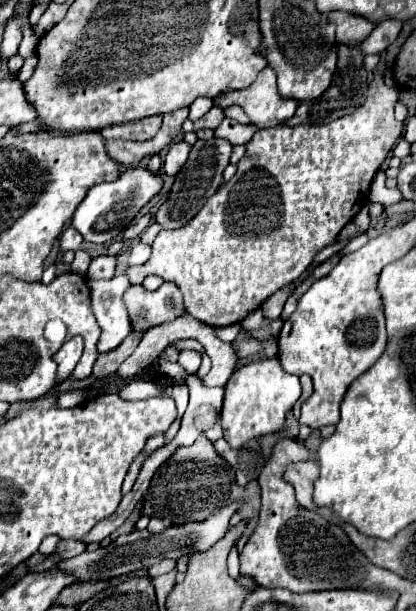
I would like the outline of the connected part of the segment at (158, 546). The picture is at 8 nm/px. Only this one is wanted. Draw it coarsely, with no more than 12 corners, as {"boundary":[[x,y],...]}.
{"boundary":[[238,503],[206,521],[134,529],[108,547],[56,563],[76,581],[132,573],[160,559],[206,551]]}

